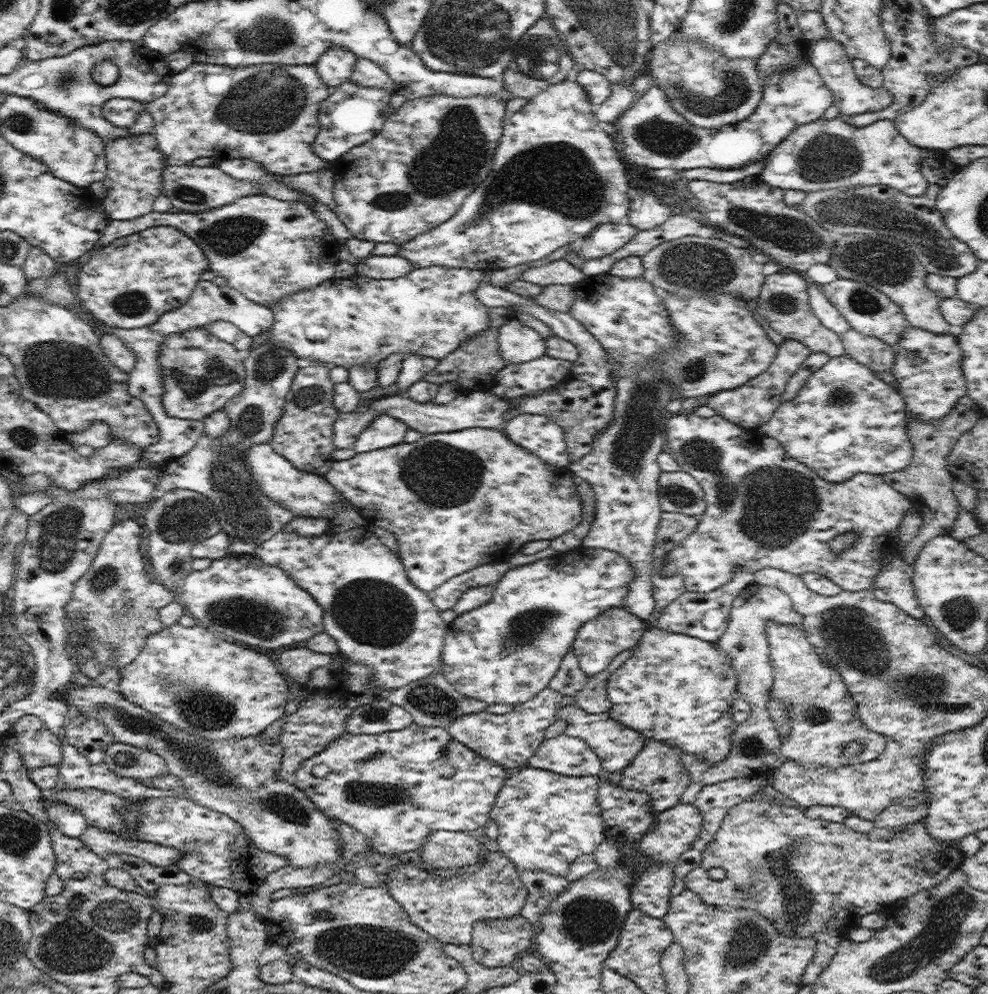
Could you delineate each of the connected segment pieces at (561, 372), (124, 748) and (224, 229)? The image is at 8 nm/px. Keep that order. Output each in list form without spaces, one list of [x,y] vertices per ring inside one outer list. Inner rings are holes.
[[[544,355],[522,364],[507,363],[496,374],[491,392],[500,398],[514,399],[556,388],[570,377],[574,364],[568,360]]]
[[[121,742],[107,748],[103,763],[114,774],[138,780],[168,773],[167,762],[159,754]]]
[[[258,192],[209,211],[159,213],[153,210],[132,220],[109,221],[96,249],[152,226],[173,226],[187,234],[206,255],[209,270],[226,278],[228,285],[248,300],[268,308],[285,296],[314,288],[332,278],[343,246],[309,204],[301,200],[278,200]]]

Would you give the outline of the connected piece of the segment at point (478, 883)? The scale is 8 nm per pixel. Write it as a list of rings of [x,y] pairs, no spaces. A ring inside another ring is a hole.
[[[491,852],[487,858],[481,859],[483,865],[480,870],[469,874],[463,873],[452,876],[451,878],[443,879],[439,877],[438,874],[434,870],[422,869],[418,867],[418,865],[412,863],[412,861],[405,861],[395,866],[395,869],[391,870],[389,875],[388,887],[389,893],[392,895],[392,898],[401,904],[404,907],[404,910],[408,913],[409,919],[419,926],[424,932],[430,934],[434,938],[438,939],[442,943],[450,943],[450,944],[471,944],[471,938],[473,935],[473,924],[477,923],[478,921],[483,921],[486,919],[503,919],[503,918],[512,918],[515,917],[517,914],[521,914],[522,907],[524,906],[525,900],[528,896],[527,888],[524,886],[522,879],[519,877],[518,869],[508,860],[508,857],[501,852]]]

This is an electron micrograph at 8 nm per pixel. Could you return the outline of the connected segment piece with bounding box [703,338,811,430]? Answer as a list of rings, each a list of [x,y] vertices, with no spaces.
[[[784,339],[782,344],[778,345],[777,355],[772,364],[752,380],[745,382],[738,388],[720,391],[711,394],[705,399],[716,415],[723,416],[726,420],[746,429],[757,430],[765,422],[768,422],[774,414],[775,408],[781,403],[781,392],[784,390],[790,377],[802,366],[802,363],[808,358],[811,350],[801,342]]]

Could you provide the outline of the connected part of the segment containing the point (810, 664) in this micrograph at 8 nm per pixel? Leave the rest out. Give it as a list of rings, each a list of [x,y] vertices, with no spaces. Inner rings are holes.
[[[774,620],[766,623],[767,639],[770,649],[770,664],[773,667],[774,682],[771,696],[785,702],[791,714],[791,733],[782,736],[781,753],[787,760],[799,762],[806,770],[826,766],[840,768],[844,764],[856,765],[857,763],[870,762],[878,758],[886,747],[886,737],[871,731],[860,718],[857,702],[847,689],[842,675],[835,670],[824,656],[818,654],[814,646],[806,638],[801,625],[780,624]],[[852,741],[864,743],[865,748],[859,756],[846,756],[843,753],[845,746]]]

